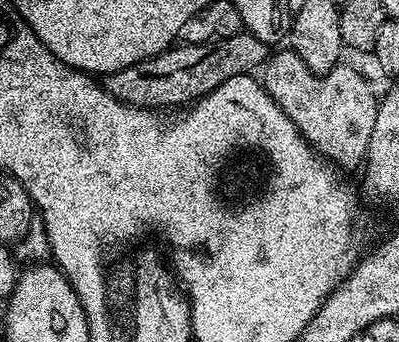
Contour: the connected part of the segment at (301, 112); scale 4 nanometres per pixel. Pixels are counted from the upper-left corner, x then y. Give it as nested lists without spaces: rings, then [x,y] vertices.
[[[284,49],[268,58],[261,82],[273,101],[295,122],[299,133],[336,168],[360,166],[366,160],[369,137],[373,137],[373,125],[377,125],[379,99],[357,68],[340,65],[324,75],[315,75],[295,51]]]

